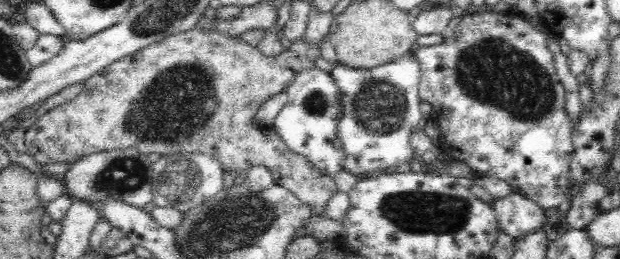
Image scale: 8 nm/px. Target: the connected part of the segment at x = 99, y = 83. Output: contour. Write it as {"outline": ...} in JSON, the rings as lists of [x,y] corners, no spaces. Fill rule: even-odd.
{"outline":[[[198,29],[178,32],[158,42],[146,44],[83,81],[79,94],[50,109],[26,128],[25,153],[40,165],[57,162],[74,164],[92,153],[130,148],[146,156],[202,153],[214,157],[222,174],[228,172],[234,179],[247,174],[252,167],[264,166],[272,173],[274,184],[293,192],[314,214],[322,216],[326,202],[337,192],[332,177],[314,168],[304,156],[290,151],[278,133],[262,126],[255,119],[266,100],[284,92],[298,73],[314,67],[314,62],[320,57],[320,49],[312,47],[305,38],[293,42],[289,50],[282,51],[278,56],[266,57],[258,47],[244,43],[240,37],[219,36],[212,31],[204,33]]]}

